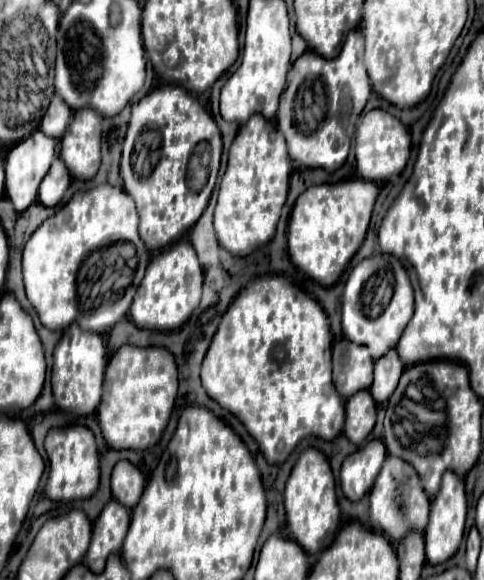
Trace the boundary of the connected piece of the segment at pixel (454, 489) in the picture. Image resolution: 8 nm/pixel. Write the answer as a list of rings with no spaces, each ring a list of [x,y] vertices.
[[[448,470],[442,476],[442,486],[438,494],[432,498],[430,504],[430,520],[424,532],[426,538],[426,558],[430,564],[440,564],[448,560],[460,546],[464,536],[464,522],[466,522],[466,492],[464,492],[464,480]]]

